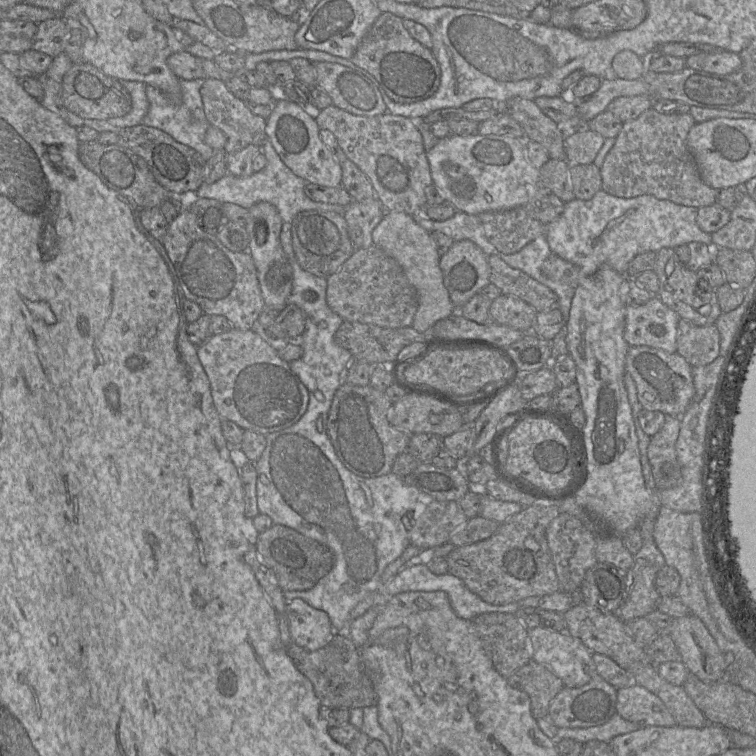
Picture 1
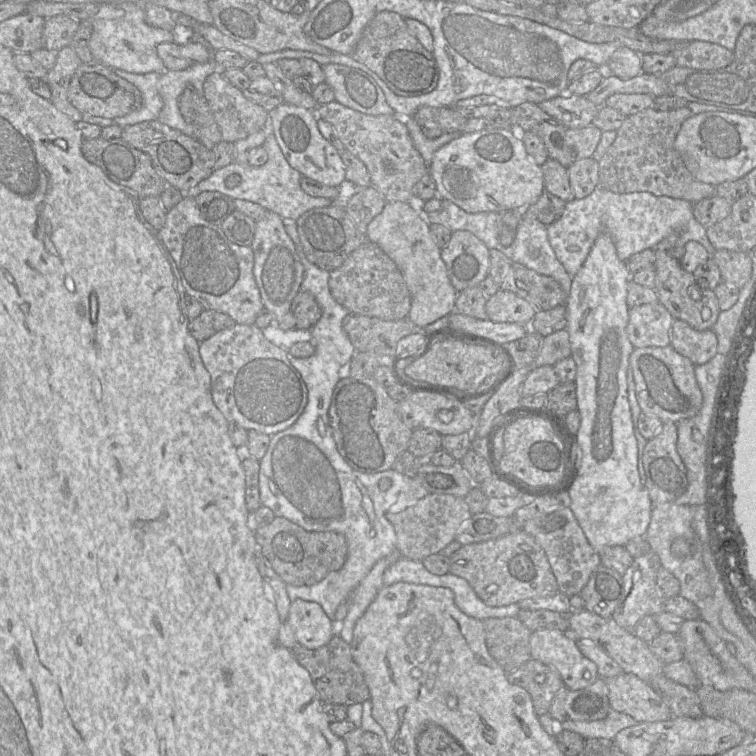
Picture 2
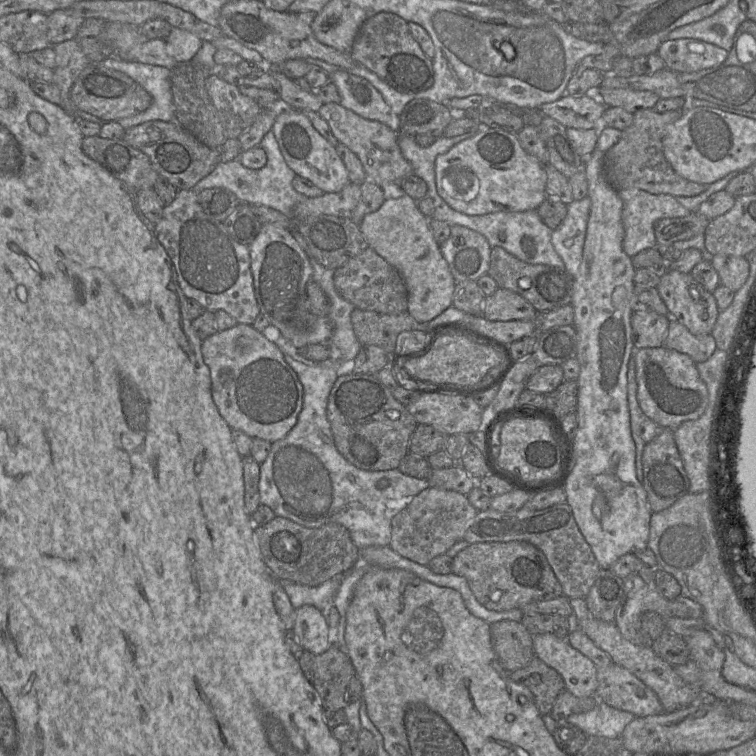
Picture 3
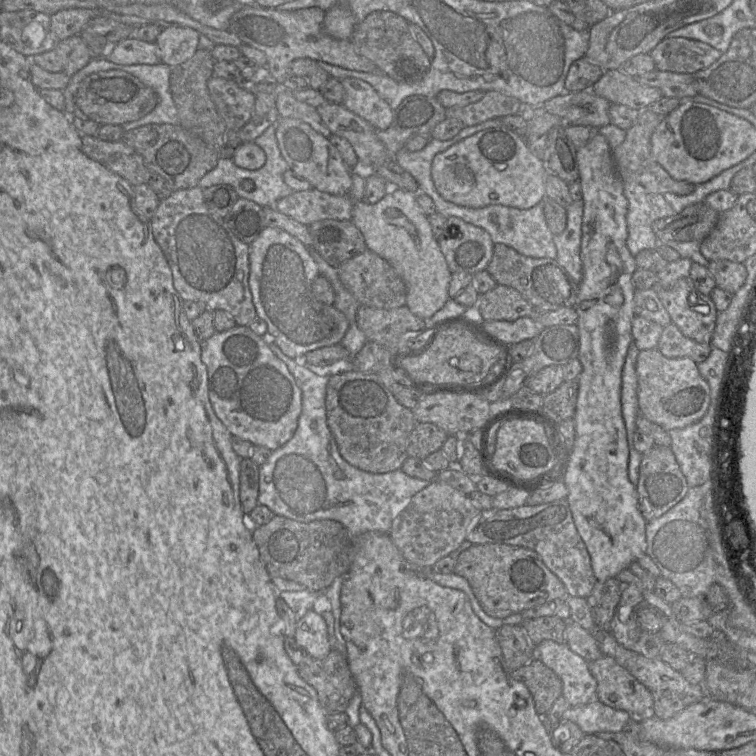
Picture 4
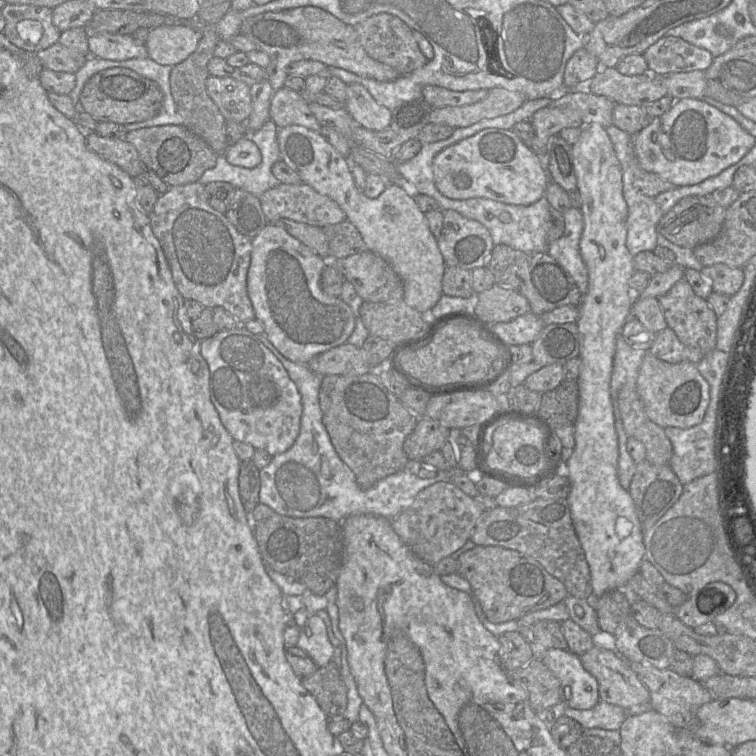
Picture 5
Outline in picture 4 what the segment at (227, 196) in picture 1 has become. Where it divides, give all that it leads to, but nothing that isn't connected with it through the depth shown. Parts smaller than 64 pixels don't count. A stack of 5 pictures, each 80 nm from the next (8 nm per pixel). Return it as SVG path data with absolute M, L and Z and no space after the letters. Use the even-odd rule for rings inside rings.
M276 124L269 126L255 139L254 143L261 147L266 154L266 162L260 169L247 170L240 168L235 165L232 159L219 157L217 166L199 181L197 187L205 189L218 184L229 185L235 189L240 198L251 200L261 207L274 209L277 201L293 192L283 180L284 173L290 167L283 158L276 140Z

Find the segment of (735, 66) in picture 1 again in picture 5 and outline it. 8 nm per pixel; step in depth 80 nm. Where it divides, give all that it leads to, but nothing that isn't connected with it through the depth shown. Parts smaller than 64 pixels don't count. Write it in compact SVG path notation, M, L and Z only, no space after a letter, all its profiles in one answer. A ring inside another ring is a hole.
M665 35L643 53L651 74L706 71L714 56L680 37Z

